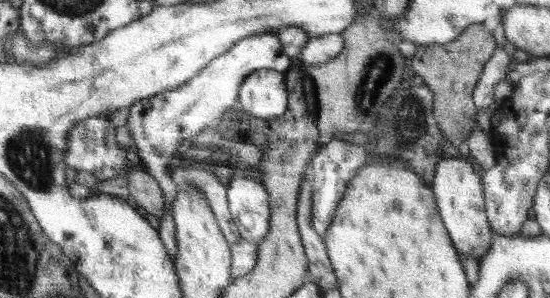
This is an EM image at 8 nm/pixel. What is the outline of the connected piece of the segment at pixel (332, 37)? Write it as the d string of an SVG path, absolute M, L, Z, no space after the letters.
M340 33L324 34L311 37L299 56L301 61L309 67L320 66L336 58L337 54L341 54L343 47L344 38Z

